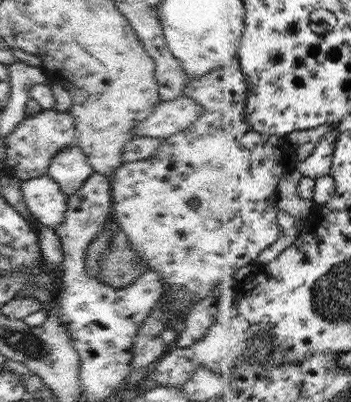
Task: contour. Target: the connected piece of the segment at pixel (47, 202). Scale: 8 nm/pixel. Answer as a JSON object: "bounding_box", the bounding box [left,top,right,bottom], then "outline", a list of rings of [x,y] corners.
{"bounding_box":[21,175,69,231],"outline":[[[50,175],[21,181],[21,191],[39,227],[52,231],[64,222],[69,198]]]}

